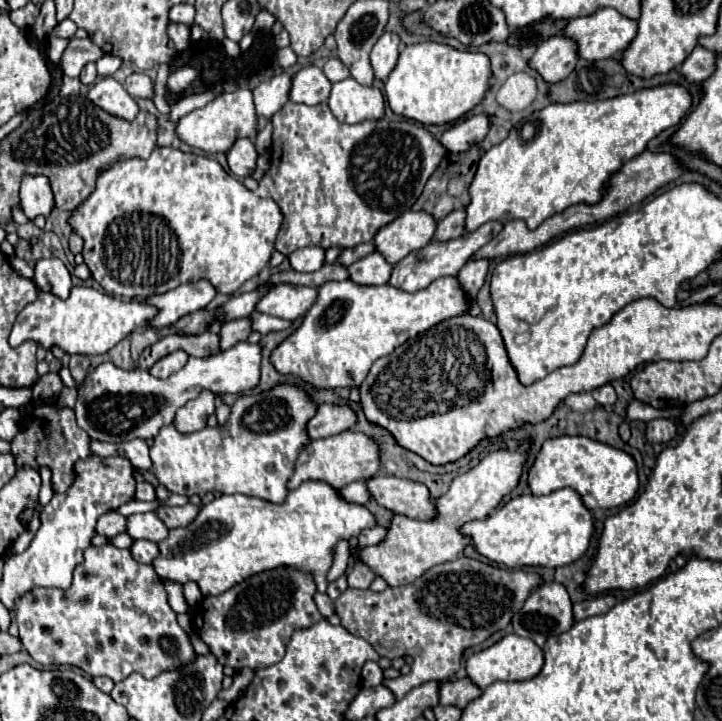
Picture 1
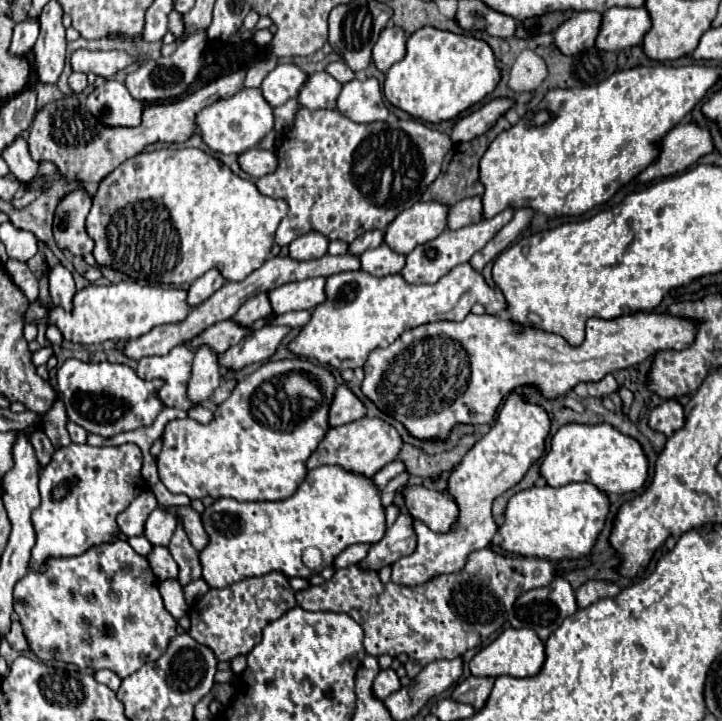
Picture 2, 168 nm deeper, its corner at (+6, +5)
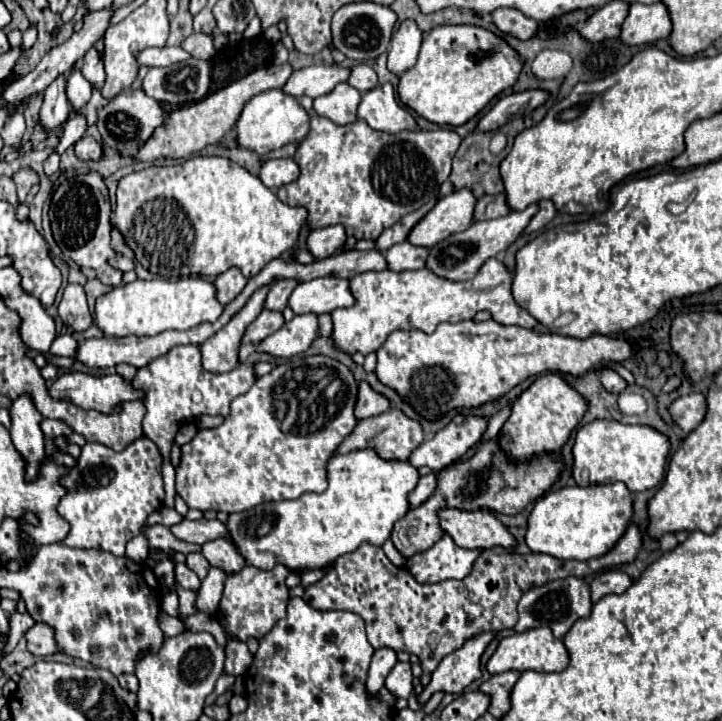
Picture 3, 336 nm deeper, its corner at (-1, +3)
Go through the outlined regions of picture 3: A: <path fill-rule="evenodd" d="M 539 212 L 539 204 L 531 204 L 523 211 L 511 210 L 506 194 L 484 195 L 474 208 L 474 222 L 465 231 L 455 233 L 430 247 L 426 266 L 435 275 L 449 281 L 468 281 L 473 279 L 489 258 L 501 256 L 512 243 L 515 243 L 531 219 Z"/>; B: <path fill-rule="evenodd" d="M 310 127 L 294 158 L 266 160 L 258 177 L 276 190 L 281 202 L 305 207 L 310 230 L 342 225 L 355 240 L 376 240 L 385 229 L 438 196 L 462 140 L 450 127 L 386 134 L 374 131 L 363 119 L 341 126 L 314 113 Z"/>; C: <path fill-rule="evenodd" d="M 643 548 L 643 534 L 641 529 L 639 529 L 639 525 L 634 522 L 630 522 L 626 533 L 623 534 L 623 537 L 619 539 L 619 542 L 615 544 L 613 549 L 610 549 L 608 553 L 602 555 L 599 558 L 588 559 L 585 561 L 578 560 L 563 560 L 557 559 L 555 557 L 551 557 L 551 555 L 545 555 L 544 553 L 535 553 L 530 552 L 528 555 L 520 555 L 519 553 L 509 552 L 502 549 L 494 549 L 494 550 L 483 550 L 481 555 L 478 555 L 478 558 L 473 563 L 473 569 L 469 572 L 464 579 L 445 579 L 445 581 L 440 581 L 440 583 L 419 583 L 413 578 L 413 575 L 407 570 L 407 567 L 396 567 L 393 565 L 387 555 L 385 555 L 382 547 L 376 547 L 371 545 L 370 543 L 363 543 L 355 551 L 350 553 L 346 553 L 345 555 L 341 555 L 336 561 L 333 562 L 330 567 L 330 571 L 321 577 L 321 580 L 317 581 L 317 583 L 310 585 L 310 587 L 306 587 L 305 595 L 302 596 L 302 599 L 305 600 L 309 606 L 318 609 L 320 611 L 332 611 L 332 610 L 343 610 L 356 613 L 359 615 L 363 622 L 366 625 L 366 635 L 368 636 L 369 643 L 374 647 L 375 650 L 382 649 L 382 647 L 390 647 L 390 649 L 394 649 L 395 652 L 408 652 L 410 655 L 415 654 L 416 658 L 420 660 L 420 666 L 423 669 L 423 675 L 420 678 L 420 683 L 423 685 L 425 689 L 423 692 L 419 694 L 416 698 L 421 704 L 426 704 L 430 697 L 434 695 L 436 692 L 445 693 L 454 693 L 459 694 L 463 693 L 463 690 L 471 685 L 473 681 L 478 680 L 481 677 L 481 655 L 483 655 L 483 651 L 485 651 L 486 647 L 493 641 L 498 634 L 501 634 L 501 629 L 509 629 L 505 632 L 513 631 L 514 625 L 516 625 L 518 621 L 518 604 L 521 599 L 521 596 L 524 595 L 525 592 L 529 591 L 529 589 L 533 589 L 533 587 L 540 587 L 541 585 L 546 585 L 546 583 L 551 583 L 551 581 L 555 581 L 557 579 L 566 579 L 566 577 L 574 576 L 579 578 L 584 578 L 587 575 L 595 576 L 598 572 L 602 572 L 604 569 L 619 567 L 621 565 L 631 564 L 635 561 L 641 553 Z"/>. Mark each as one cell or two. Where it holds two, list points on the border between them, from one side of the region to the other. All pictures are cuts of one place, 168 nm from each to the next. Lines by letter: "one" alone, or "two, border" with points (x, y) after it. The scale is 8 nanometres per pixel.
A: two, border (512, 210), (502, 216), (474, 221)
B: two, border (294, 158), (300, 171), (298, 176), (291, 182), (275, 189)
C: two, border (498, 633), (495, 630), (479, 632), (449, 652), (431, 673), (426, 687)

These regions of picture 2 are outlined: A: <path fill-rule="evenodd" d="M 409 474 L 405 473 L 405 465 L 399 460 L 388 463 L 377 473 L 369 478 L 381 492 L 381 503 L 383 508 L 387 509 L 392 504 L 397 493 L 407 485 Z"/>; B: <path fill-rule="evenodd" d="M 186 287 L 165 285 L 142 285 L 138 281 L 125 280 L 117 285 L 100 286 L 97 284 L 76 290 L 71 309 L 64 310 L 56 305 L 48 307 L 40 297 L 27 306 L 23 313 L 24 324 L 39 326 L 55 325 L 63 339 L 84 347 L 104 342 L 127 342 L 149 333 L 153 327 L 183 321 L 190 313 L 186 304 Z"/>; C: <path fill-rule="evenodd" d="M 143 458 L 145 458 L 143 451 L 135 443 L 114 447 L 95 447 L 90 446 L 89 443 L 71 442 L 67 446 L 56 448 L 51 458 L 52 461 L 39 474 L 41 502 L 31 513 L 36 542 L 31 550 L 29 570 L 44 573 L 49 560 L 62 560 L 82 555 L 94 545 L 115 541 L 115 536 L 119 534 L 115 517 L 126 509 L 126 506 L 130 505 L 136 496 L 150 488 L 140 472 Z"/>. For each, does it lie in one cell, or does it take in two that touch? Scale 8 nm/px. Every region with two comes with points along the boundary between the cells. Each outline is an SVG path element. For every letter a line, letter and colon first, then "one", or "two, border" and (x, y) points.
A: two, border (404, 473), (398, 474), (381, 492)
B: one
C: one

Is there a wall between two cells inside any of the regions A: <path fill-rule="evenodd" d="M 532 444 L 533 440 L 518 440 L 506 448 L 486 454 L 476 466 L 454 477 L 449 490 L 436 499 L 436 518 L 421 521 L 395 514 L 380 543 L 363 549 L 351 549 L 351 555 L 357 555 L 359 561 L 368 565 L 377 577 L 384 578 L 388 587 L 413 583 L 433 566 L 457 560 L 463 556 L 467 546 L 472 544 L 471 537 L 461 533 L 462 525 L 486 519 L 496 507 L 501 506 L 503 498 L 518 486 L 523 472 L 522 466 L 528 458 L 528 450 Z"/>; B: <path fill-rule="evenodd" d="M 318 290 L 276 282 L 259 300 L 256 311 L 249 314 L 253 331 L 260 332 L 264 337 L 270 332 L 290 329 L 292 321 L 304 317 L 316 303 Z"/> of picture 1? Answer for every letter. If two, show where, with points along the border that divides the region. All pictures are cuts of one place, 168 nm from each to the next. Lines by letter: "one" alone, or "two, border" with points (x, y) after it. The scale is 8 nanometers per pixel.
A: one
B: two, border (256, 311), (274, 315), (291, 321)

